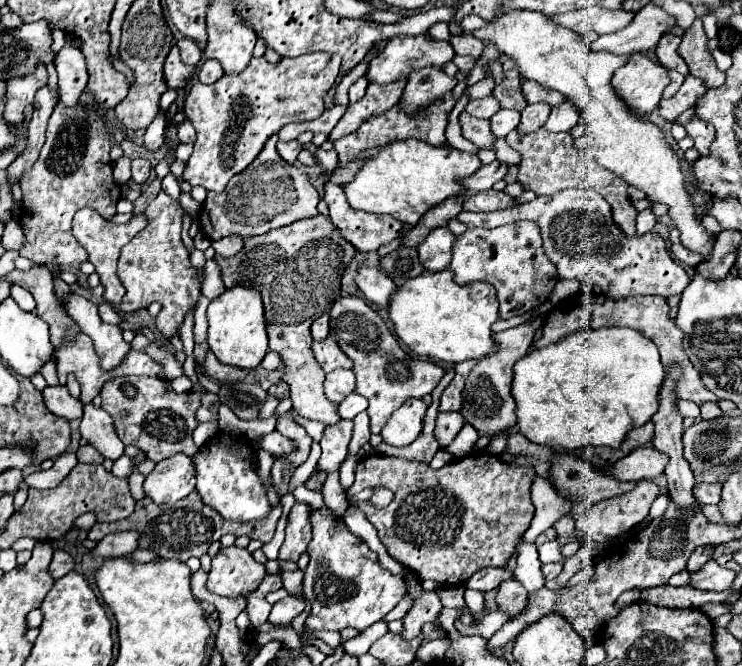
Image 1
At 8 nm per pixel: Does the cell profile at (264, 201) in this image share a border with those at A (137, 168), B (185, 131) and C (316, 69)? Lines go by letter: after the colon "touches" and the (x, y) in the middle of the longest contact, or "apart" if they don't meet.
A: apart
B: apart
C: touches (264, 144)

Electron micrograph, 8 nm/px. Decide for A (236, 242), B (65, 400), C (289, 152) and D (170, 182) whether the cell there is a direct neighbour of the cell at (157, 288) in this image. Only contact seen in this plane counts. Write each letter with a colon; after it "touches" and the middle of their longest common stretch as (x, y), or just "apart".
A: apart
B: apart
C: apart
D: touches (169, 196)

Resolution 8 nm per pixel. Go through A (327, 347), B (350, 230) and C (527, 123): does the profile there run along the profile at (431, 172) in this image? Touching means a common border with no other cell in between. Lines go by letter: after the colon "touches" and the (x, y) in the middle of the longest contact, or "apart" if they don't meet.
A: apart
B: touches (368, 211)
C: apart

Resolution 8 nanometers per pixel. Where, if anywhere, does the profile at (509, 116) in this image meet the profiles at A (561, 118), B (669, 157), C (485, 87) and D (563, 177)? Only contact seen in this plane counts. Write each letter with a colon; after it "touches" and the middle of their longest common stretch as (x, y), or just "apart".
A: apart
B: apart
C: apart
D: touches (509, 133)

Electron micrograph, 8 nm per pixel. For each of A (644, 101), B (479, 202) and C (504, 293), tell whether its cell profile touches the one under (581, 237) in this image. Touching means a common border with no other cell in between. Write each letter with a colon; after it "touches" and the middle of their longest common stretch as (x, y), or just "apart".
A: apart
B: touches (488, 212)
C: touches (540, 237)

